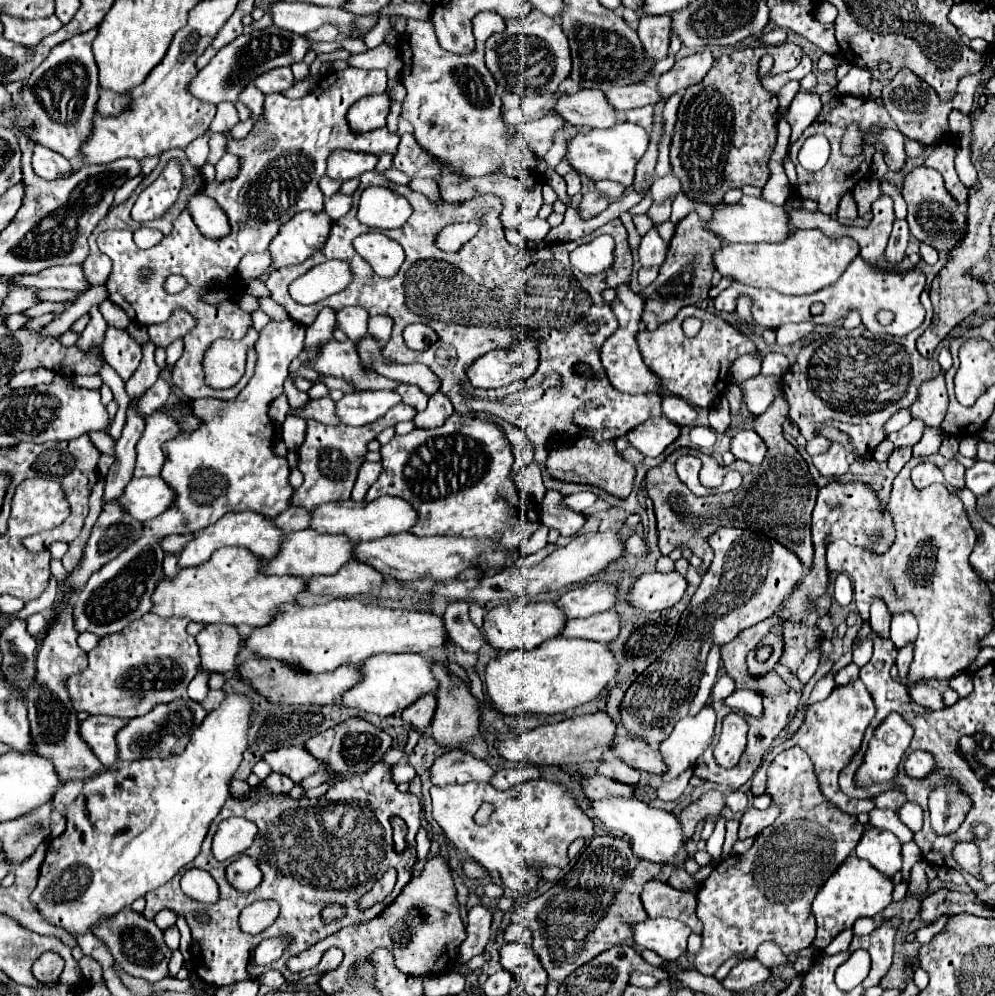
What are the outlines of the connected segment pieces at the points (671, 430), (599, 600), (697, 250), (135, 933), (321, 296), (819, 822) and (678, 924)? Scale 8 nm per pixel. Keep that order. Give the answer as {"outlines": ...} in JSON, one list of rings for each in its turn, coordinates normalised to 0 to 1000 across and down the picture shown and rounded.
{"outlines":[[[[655,419],[631,435],[633,447],[637,447],[649,459],[661,459],[681,439],[683,427],[675,425],[669,419]]],[[[603,583],[585,587],[581,591],[569,593],[563,601],[559,601],[559,609],[563,609],[569,621],[593,619],[617,609],[617,593],[617,587],[609,587]]],[[[693,214],[689,220],[685,220],[679,226],[677,238],[671,246],[669,262],[663,268],[661,280],[643,292],[643,296],[647,300],[645,322],[647,322],[649,330],[659,330],[663,324],[675,320],[683,308],[699,306],[702,302],[712,298],[714,280],[718,274],[716,272],[716,252],[720,252],[720,248],[724,248],[724,240],[720,240],[718,236],[712,236],[712,232],[708,232],[708,228],[704,228],[704,224],[708,224],[708,222],[699,214]]],[[[123,913],[117,921],[113,921],[113,925],[103,927],[101,931],[96,931],[96,935],[92,935],[98,943],[103,943],[107,947],[107,951],[111,953],[115,965],[129,977],[135,981],[145,981],[145,983],[157,983],[159,977],[167,977],[167,969],[169,969],[169,959],[171,953],[165,947],[165,937],[157,931],[155,925],[149,925],[145,919],[133,915],[133,913]]],[[[328,262],[324,266],[318,266],[308,276],[299,278],[291,286],[291,296],[306,306],[326,302],[328,298],[348,290],[348,286],[354,282],[352,266],[348,262]]],[[[804,750],[786,754],[776,764],[776,768],[772,770],[770,798],[776,800],[776,808],[784,810],[780,824],[764,834],[758,848],[748,858],[736,860],[736,868],[718,868],[714,881],[702,891],[699,921],[706,925],[708,933],[706,951],[697,959],[695,969],[706,979],[718,979],[722,971],[734,961],[756,963],[762,949],[766,949],[768,945],[778,945],[790,959],[792,967],[800,967],[802,957],[814,951],[818,945],[820,923],[814,913],[816,903],[830,887],[830,883],[856,858],[868,836],[868,828],[862,826],[860,818],[852,818],[844,814],[838,806],[832,806],[832,802],[824,794],[818,768]]],[[[651,921],[645,927],[635,927],[633,933],[639,951],[653,953],[669,965],[679,965],[683,959],[689,957],[689,943],[693,939],[693,933],[685,925]]]]}

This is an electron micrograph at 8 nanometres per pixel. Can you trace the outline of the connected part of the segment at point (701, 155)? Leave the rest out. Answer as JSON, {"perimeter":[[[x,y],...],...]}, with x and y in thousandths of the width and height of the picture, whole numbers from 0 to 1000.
{"perimeter":[[[746,49],[734,55],[726,55],[712,71],[708,81],[691,87],[681,107],[681,121],[673,146],[673,166],[679,178],[685,182],[685,192],[695,202],[726,204],[726,196],[732,190],[758,186],[768,188],[772,182],[772,158],[780,146],[780,95],[772,95],[762,81],[762,61],[766,49]]]}

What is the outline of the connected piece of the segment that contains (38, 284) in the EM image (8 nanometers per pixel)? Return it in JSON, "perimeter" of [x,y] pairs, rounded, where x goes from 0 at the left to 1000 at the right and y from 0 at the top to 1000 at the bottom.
{"perimeter":[[[82,266],[48,268],[32,276],[16,276],[12,278],[12,282],[20,288],[34,288],[34,290],[54,288],[54,290],[72,290],[76,294],[84,294],[90,288]]]}

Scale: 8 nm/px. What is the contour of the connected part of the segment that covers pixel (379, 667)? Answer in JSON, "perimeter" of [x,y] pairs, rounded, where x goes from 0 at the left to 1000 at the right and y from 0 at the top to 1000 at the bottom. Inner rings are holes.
{"perimeter":[[[420,656],[374,658],[362,666],[362,686],[346,694],[342,700],[342,706],[350,712],[376,716],[382,720],[390,720],[398,714],[406,714],[422,698],[438,696],[438,682],[434,678],[434,666],[436,662],[420,658]]]}

